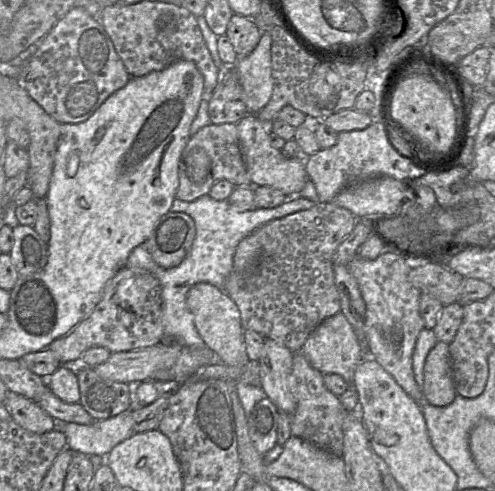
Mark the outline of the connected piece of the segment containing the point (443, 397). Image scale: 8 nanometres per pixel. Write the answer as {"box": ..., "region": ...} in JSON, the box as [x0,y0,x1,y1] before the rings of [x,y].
{"box":[422,341,457,407],"region":[[[438,341],[429,352],[424,364],[422,386],[424,403],[445,407],[457,396],[449,344]]]}

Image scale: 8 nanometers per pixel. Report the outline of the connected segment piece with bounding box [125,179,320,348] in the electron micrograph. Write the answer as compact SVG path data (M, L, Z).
M307 179L304 188L298 195L289 197L284 203L274 208L236 211L227 199L218 201L208 194L193 201L183 201L175 197L170 211L188 214L194 220L196 227L195 239L187 256L178 266L165 269L156 264L148 251L146 242L144 242L131 251L125 265L127 268L144 269L159 280L162 288L164 341L177 342L192 348L205 347L206 344L196 330L193 314L187 305L186 297L190 288L195 284L204 282L223 289L229 274L233 270L233 257L237 246L246 236L271 220L310 209L317 203L320 203L320 200L311 179Z

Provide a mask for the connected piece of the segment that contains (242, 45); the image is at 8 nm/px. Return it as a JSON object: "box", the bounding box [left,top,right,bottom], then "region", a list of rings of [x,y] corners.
{"box":[225,14,262,57],"region":[[[233,14],[225,33],[238,57],[249,55],[258,45],[262,31],[254,19]]]}

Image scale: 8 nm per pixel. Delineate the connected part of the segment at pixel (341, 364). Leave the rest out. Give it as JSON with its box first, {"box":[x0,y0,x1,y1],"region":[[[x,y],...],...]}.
{"box":[300,312,362,386],"region":[[[342,312],[322,321],[307,337],[300,351],[309,364],[324,374],[338,374],[352,386],[357,366],[362,361],[361,349],[354,330]]]}

